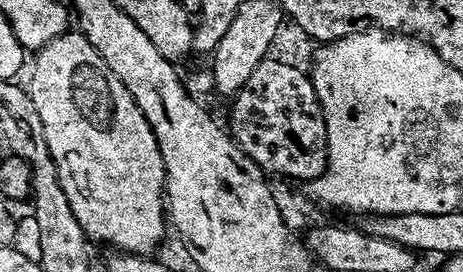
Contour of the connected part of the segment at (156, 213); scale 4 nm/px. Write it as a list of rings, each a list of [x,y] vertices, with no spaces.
[[[80,33],[62,35],[42,47],[34,59],[26,91],[43,124],[52,159],[73,179],[77,199],[75,195],[72,205],[79,225],[94,244],[106,243],[126,255],[152,256],[165,235],[165,223],[167,227],[167,176],[157,138],[145,114],[128,89],[115,86],[103,57]]]

